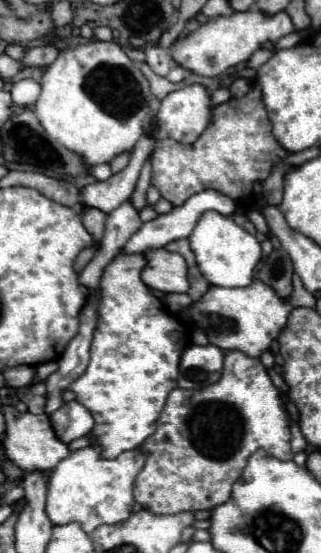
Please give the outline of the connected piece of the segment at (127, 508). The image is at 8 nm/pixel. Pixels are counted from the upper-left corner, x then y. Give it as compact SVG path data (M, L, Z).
M84 447L62 459L50 473L46 515L54 525L80 523L86 533L92 533L104 523L122 523L132 513L132 487L138 471L144 467L146 455L140 451L124 451L116 459L102 459L98 447Z

